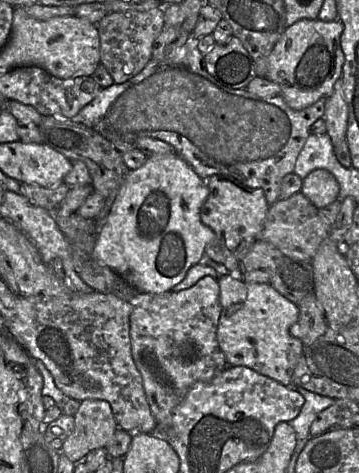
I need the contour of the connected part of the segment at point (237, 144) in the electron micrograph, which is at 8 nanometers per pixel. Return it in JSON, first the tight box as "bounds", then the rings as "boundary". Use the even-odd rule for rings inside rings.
{"bounds":[75,39,327,206],"boundary":[[[191,39],[191,41],[186,42],[170,57],[166,59],[151,59],[138,74],[128,81],[123,83],[113,83],[108,87],[101,88],[95,98],[79,111],[75,117],[75,122],[80,122],[85,126],[94,129],[108,141],[124,137],[142,136],[163,140],[173,146],[175,153],[184,159],[201,178],[206,180],[206,182],[210,176],[215,174],[233,176],[251,188],[263,189],[267,203],[271,206],[279,200],[283,178],[294,171],[298,155],[310,135],[311,126],[315,121],[323,118],[326,99],[327,98],[321,98],[303,110],[294,110],[286,104],[281,95],[274,97],[261,97],[248,92],[246,88],[233,89],[227,87],[208,73],[204,62],[204,54],[200,52],[194,40]]]}

